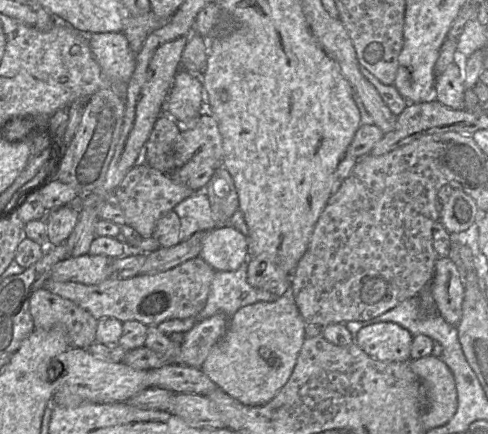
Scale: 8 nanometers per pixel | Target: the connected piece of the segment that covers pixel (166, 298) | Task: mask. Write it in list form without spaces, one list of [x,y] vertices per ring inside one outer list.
[[[196,257],[157,274],[139,274],[127,279],[111,277],[94,285],[57,282],[49,278],[43,288],[73,301],[97,320],[114,317],[121,322],[136,320],[147,326],[157,326],[166,320],[197,316],[206,305],[214,275],[215,269],[201,257]]]

